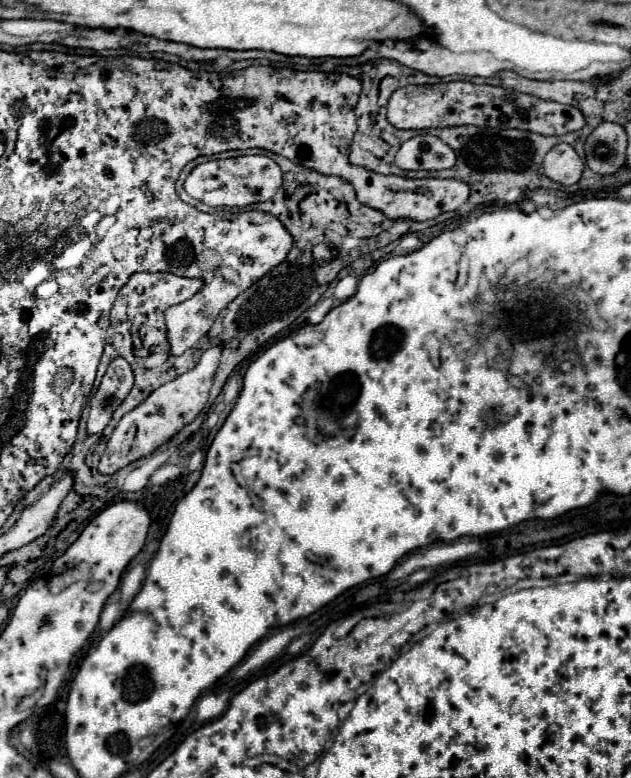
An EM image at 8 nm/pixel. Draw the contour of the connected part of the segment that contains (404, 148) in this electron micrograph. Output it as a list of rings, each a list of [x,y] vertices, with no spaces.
[[[415,136],[401,144],[395,164],[401,170],[445,170],[455,164],[455,152],[437,136]]]

